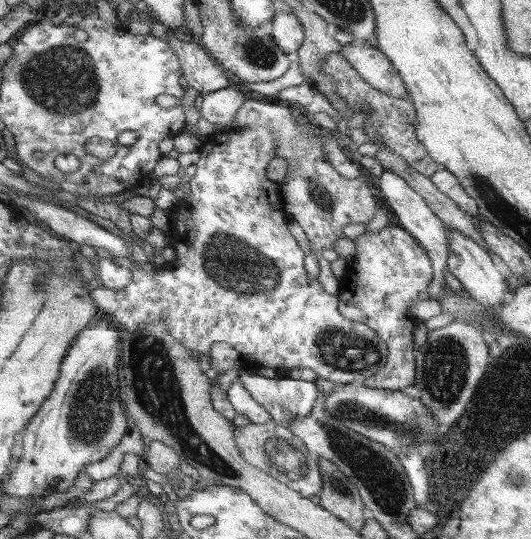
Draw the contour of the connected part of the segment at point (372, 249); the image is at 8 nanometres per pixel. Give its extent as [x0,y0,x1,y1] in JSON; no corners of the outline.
[339,224,434,391]

